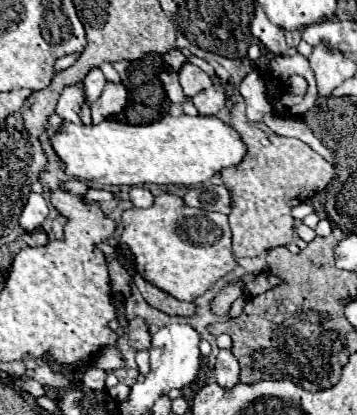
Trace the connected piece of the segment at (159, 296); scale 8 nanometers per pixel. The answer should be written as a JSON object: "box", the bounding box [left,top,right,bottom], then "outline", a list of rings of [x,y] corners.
{"box":[134,274,196,318],"outline":[[[140,274],[134,276],[134,282],[136,282],[138,290],[142,292],[144,300],[146,300],[150,306],[158,308],[160,312],[164,312],[164,314],[168,314],[168,316],[186,316],[186,318],[196,314],[196,304],[194,304],[194,302],[180,302],[180,300],[176,300],[174,296],[170,296],[170,294],[162,292],[160,288],[156,288],[154,284],[146,282]]]}

